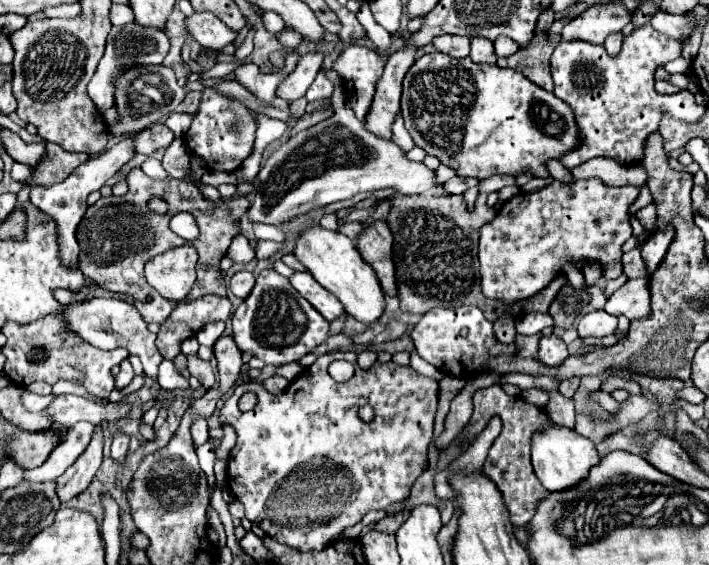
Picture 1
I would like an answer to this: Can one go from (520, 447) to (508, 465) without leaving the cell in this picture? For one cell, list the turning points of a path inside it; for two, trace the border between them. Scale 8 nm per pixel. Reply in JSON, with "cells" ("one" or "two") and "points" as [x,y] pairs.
{"cells":"one","points":[[514,458]]}

